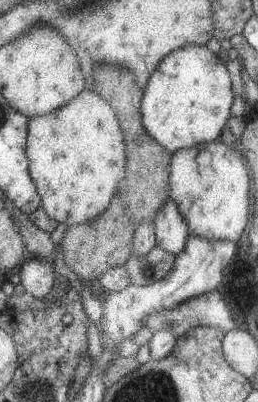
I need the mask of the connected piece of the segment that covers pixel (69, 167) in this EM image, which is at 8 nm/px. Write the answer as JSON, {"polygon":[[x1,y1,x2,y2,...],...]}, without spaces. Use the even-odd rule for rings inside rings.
{"polygon":[[89,89,61,108,29,120,26,155,30,177,41,197,41,208,52,219,68,227,85,224,98,217,110,205,125,176,126,146,119,119,112,106]]}

